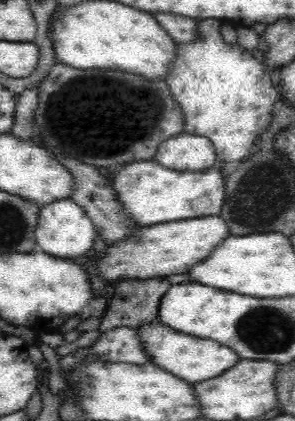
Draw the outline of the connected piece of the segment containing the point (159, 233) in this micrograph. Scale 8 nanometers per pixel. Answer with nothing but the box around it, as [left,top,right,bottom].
[99,216,229,282]

